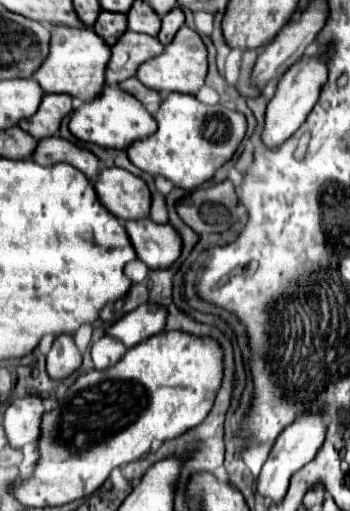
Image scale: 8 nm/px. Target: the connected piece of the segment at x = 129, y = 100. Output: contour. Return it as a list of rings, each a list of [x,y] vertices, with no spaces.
[[[104,87],[96,101],[84,103],[74,111],[70,119],[70,133],[84,143],[94,143],[108,149],[128,149],[130,143],[150,137],[156,131],[156,119],[146,111],[146,107],[132,95],[118,87]]]

